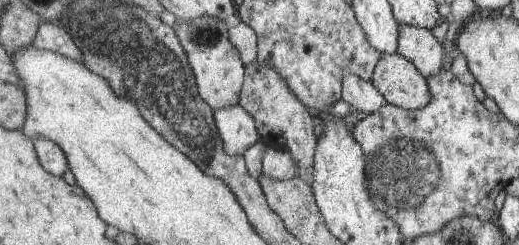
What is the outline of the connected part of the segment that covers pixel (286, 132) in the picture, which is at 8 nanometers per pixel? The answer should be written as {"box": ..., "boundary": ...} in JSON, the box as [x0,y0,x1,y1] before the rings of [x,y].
{"box":[240,60,320,171],"boundary":[[[256,60],[252,65],[245,67],[245,70],[247,72],[240,104],[255,118],[260,136],[274,135],[286,139],[286,148],[292,153],[300,170],[304,171],[308,167],[314,169],[320,139],[314,133],[316,116],[292,93],[276,69]]]}

